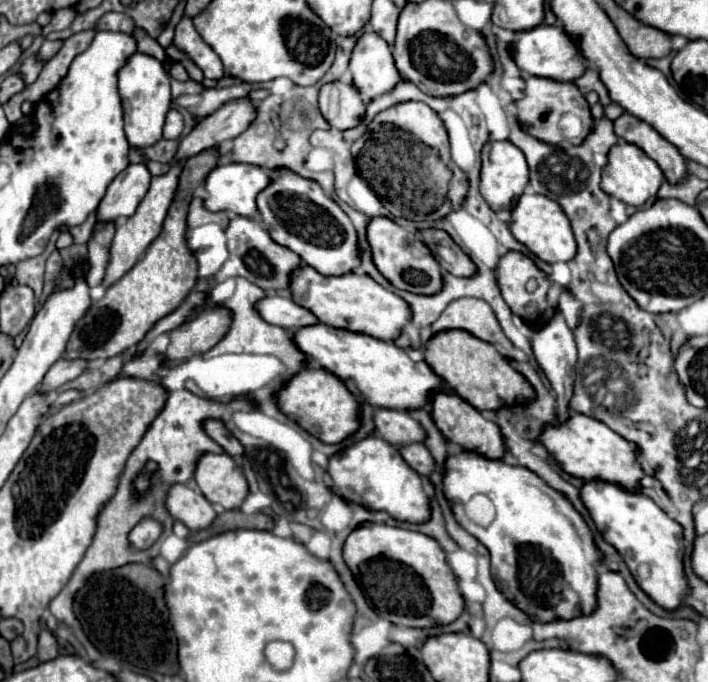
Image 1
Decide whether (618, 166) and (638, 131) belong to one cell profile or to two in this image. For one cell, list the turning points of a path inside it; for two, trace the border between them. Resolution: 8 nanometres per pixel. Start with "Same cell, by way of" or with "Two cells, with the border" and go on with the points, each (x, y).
Two cells, with the border (619, 139), (640, 147), (659, 165), (666, 180)

